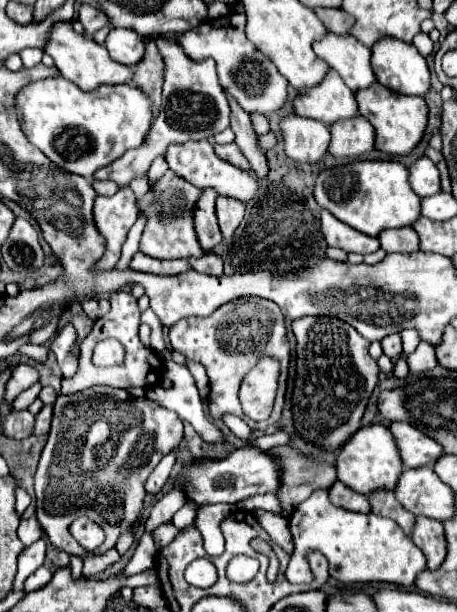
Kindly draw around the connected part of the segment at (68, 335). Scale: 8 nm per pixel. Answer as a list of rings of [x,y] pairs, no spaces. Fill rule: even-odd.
[[[71,324],[63,326],[57,332],[55,340],[51,342],[51,352],[57,356],[59,366],[67,368],[69,364],[73,364],[73,370],[61,370],[65,378],[71,378],[77,372],[77,368],[79,368],[79,356],[71,354],[71,348],[75,346],[75,342],[77,342],[77,332],[75,332],[75,328]]]

